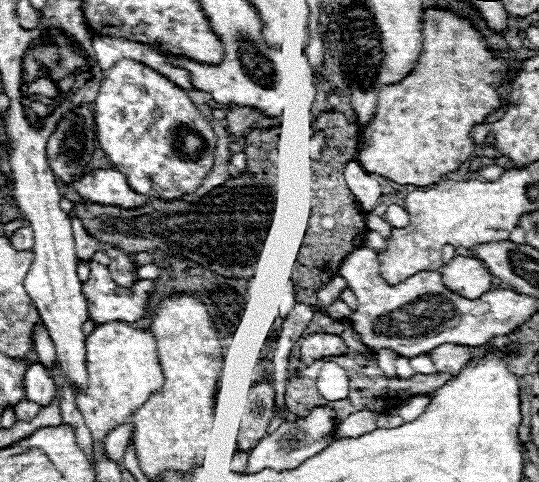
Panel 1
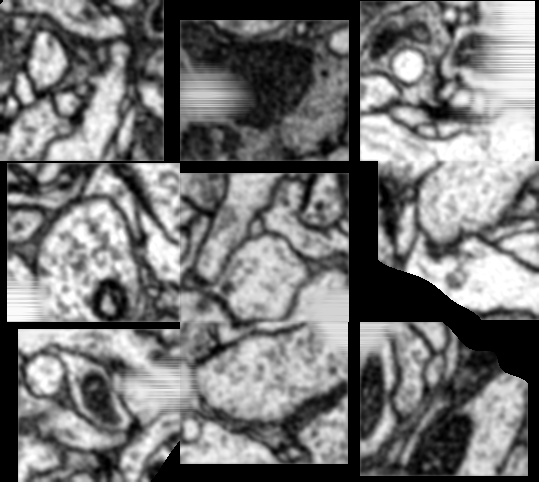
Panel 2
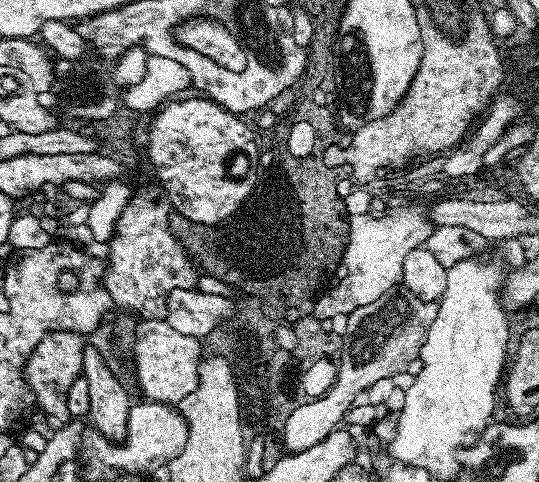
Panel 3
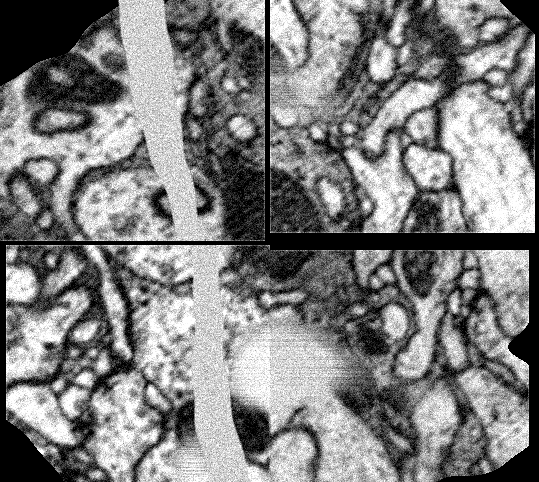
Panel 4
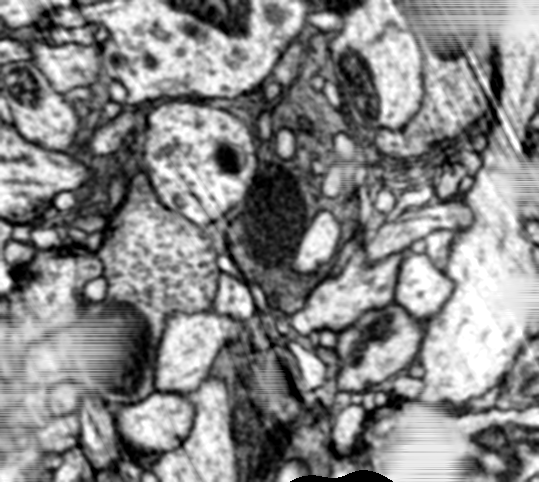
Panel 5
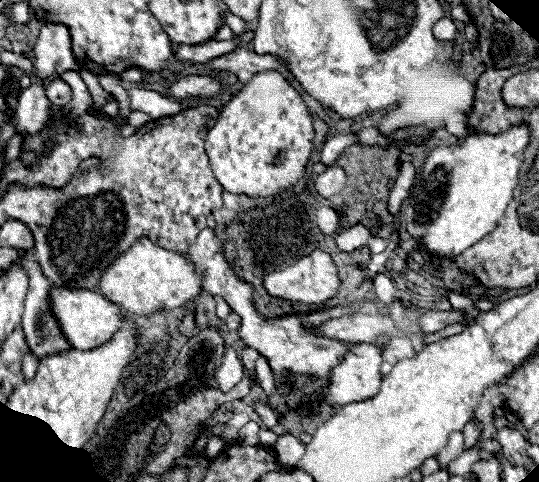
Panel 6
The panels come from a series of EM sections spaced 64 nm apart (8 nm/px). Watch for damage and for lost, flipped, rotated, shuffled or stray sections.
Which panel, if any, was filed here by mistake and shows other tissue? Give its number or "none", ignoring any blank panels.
none

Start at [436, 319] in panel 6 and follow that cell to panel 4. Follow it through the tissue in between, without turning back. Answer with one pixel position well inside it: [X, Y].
[382, 64]

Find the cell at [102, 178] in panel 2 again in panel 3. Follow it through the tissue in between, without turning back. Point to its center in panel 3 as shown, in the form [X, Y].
[168, 76]

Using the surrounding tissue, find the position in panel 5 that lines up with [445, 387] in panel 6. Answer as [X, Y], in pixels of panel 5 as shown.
[496, 238]

